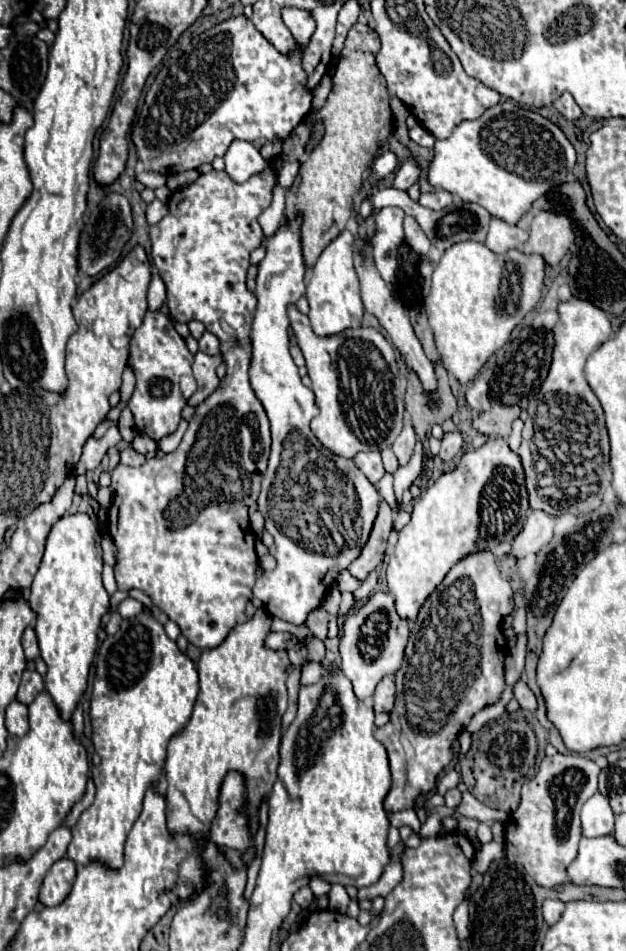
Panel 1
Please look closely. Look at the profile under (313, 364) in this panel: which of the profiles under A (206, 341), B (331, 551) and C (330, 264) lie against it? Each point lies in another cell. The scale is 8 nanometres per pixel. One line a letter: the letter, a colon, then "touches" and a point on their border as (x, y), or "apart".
A: apart
B: touches (315, 435)
C: touches (330, 335)

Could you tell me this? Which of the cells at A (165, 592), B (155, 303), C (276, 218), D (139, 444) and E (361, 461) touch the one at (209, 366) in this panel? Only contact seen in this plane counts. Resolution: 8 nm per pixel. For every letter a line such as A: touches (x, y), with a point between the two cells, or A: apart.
A: touches (209, 394)
B: apart
C: apart
D: apart
E: apart

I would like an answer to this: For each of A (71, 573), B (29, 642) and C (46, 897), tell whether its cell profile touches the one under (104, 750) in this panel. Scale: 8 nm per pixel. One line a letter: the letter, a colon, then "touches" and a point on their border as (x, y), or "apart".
A: touches (95, 654)
B: apart
C: touches (73, 861)

